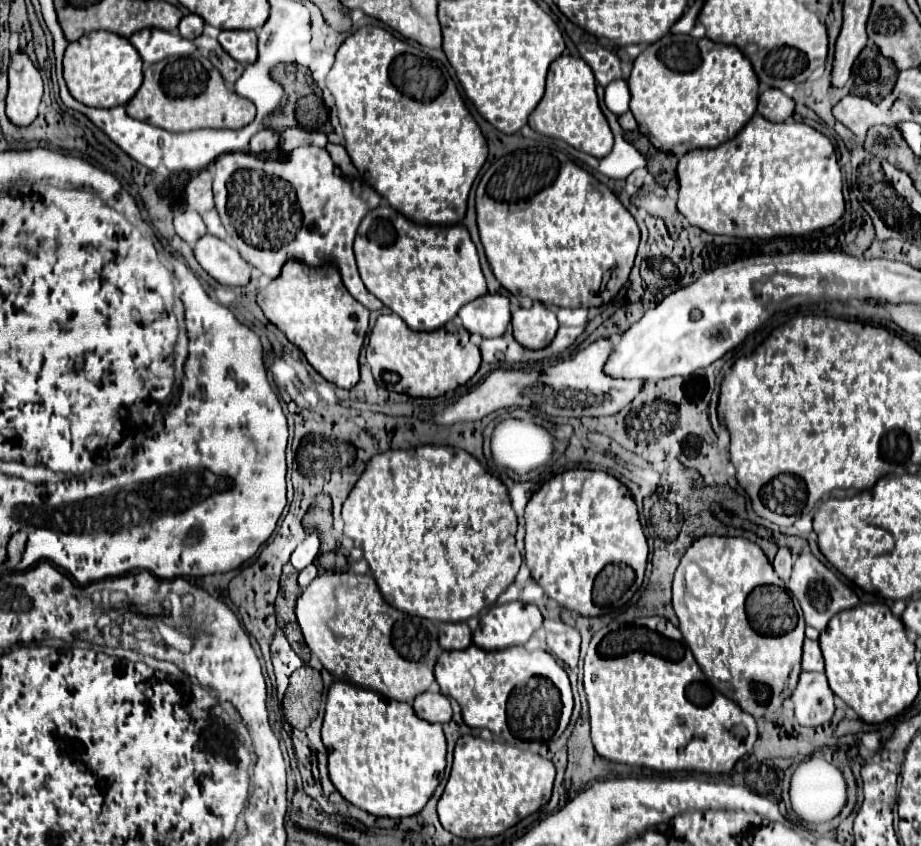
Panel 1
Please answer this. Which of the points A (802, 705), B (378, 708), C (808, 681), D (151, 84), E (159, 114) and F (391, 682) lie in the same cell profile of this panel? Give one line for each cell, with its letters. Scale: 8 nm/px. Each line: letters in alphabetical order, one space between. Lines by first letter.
A C
B
D E
F

